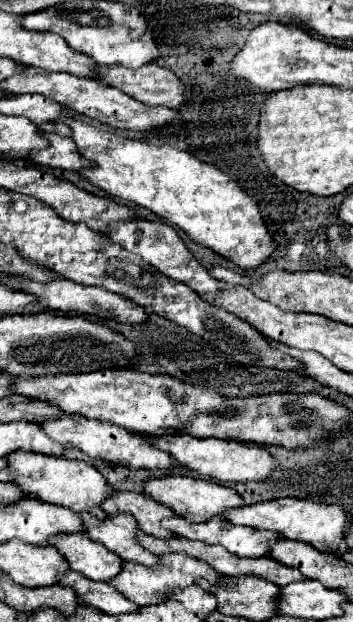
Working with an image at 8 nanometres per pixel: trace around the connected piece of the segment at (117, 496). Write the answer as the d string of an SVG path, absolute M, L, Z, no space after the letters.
M116 490L100 506L106 514L118 514L118 512L132 514L138 522L138 528L146 534L152 534L156 538L174 536L166 528L162 528L162 524L160 524L164 518L170 518L174 512L168 506L146 498L144 494Z

